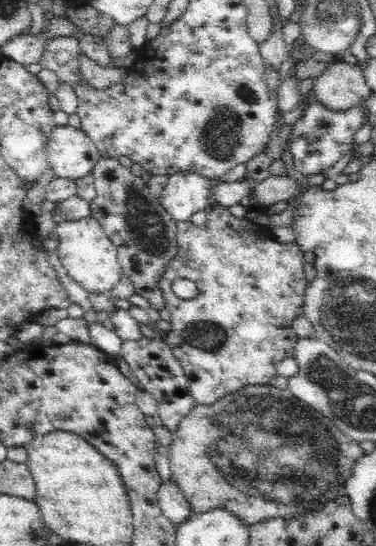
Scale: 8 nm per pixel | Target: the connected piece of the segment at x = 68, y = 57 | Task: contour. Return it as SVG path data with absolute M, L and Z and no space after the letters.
M55 37L49 39L43 47L39 64L53 71L61 83L71 86L76 91L76 85L81 80L85 80L80 72L80 55L77 39Z

